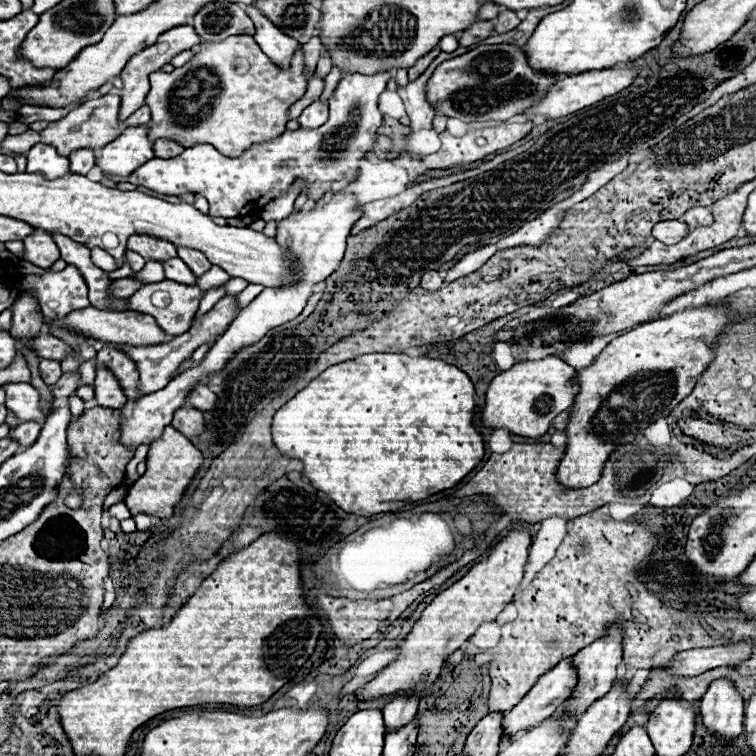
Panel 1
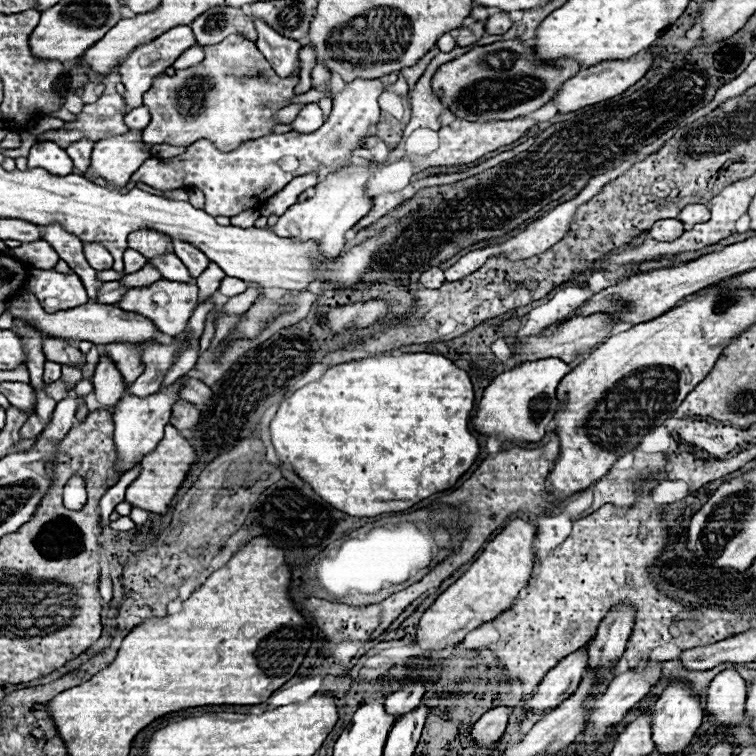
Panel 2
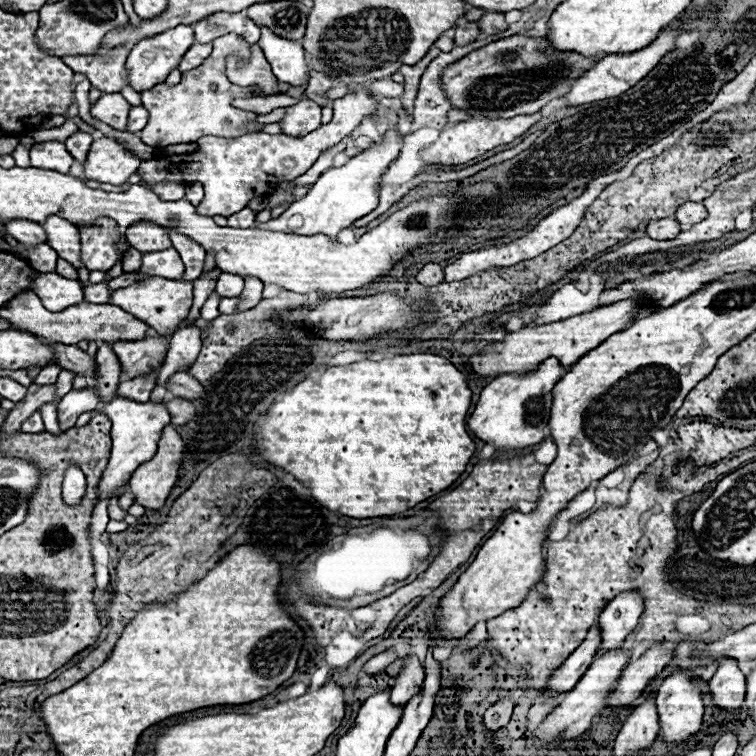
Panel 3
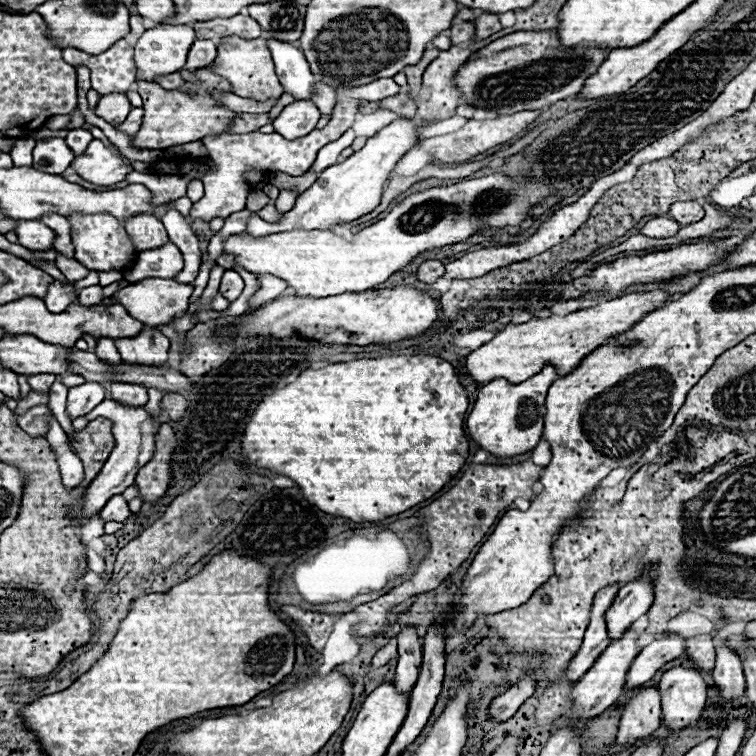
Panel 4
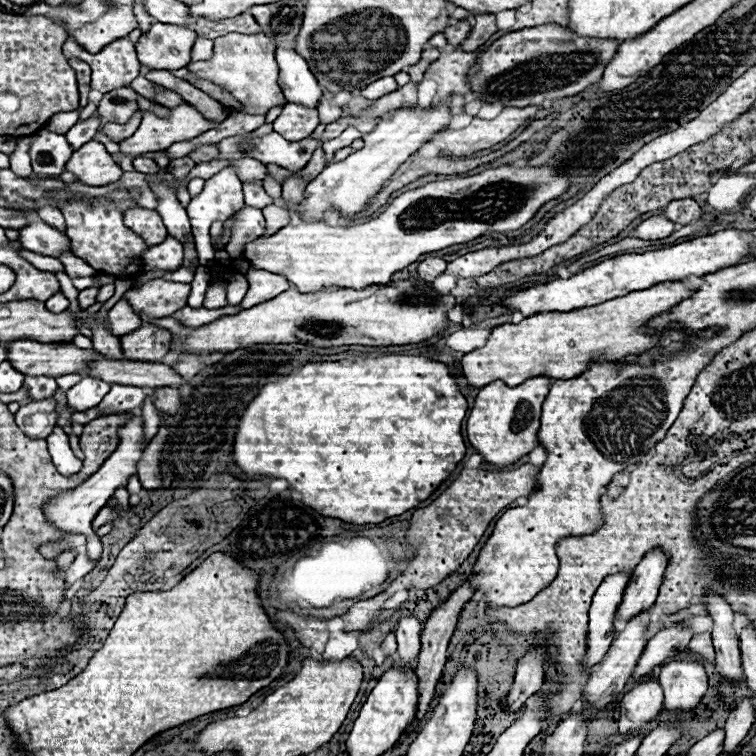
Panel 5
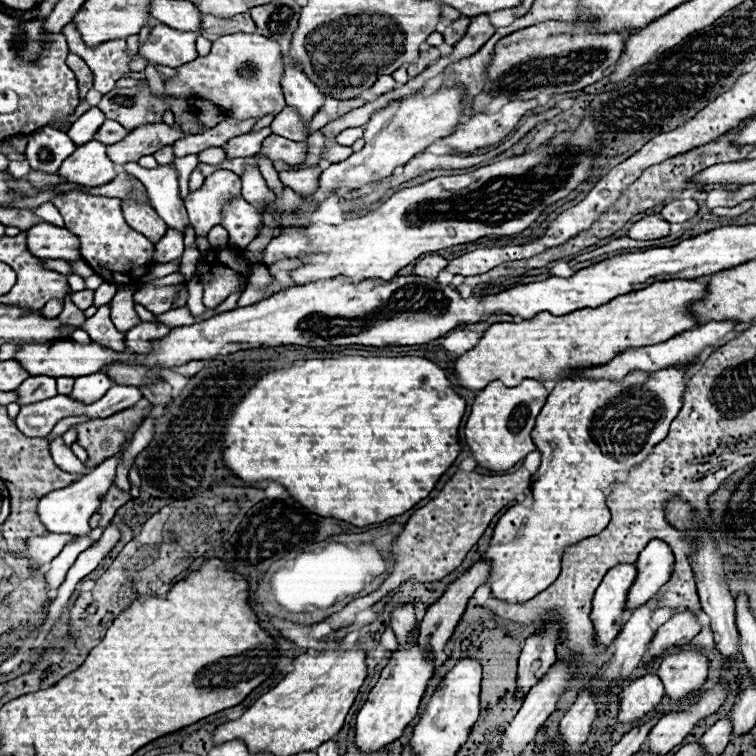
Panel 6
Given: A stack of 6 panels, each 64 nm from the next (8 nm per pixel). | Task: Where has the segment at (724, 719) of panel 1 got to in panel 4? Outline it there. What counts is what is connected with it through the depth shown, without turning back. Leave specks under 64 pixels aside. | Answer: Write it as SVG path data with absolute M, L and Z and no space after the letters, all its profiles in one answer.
M716 644L716 666L714 666L714 682L722 692L724 700L738 700L744 694L744 672L740 656L724 644Z

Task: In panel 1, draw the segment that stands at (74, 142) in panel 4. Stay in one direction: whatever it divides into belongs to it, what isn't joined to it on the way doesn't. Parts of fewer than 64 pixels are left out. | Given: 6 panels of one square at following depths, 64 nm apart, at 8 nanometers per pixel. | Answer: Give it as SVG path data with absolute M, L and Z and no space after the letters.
M78 148L70 154L70 172L80 172L80 174L88 174L88 170L94 166L94 152L92 148Z

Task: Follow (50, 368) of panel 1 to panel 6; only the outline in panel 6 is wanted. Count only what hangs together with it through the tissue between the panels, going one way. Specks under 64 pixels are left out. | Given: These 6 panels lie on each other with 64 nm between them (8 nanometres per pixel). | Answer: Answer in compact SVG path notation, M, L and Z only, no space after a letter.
M30 376L18 388L18 404L34 404L36 400L48 400L48 396L56 396L56 378L52 376Z

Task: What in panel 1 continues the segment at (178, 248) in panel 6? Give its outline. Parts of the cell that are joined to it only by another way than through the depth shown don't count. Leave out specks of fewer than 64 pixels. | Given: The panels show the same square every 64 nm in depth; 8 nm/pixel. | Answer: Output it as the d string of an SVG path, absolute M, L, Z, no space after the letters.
M180 258L164 260L162 266L168 280L180 280L180 284L196 284L196 276L192 276L192 270L188 270L188 266Z

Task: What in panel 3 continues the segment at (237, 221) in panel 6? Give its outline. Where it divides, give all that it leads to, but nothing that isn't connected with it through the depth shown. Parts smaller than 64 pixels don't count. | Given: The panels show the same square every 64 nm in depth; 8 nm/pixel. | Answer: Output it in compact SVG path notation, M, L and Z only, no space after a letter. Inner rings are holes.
M392 128L384 134L382 142L370 144L366 150L362 150L358 156L350 158L344 166L326 170L310 188L306 196L292 202L290 208L268 222L254 222L254 228L260 230L282 230L282 232L304 232L306 236L312 236L312 232L324 232L330 234L334 240L338 238L338 232L342 228L348 228L358 218L366 216L378 206L378 190L380 190L380 178L386 172L386 168L398 158L400 148L404 144L404 134L398 128ZM300 216L302 224L298 228L290 226L290 218Z

